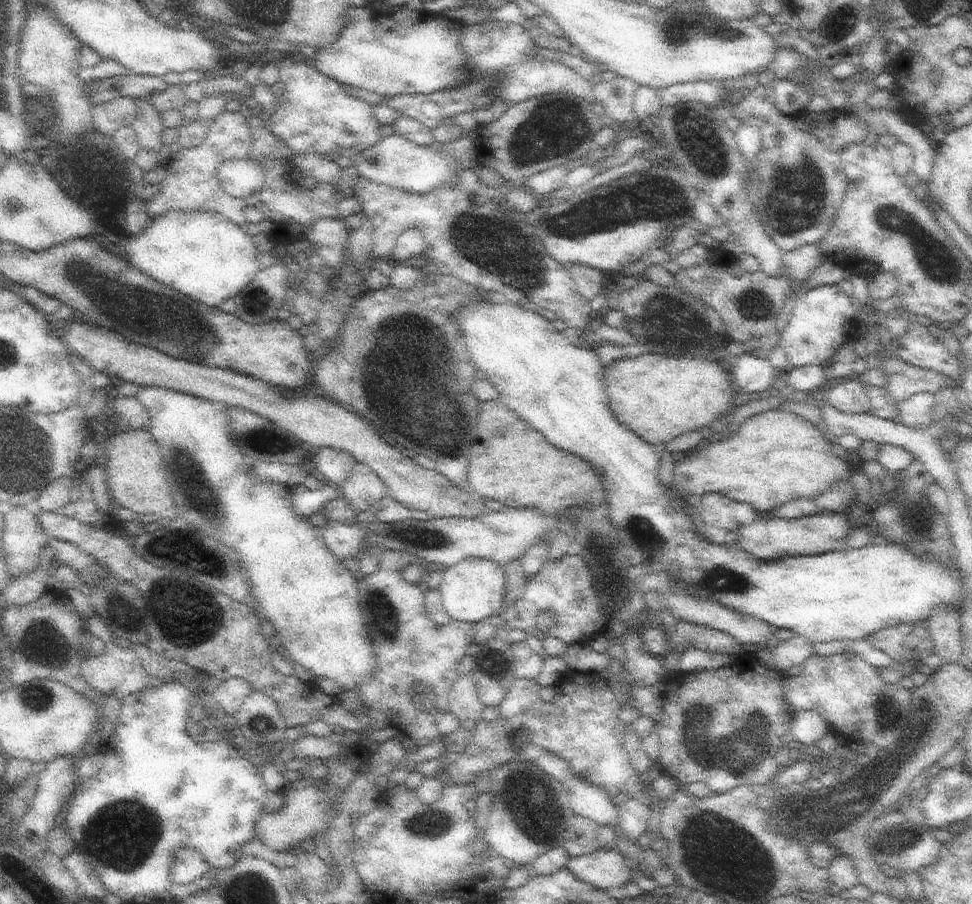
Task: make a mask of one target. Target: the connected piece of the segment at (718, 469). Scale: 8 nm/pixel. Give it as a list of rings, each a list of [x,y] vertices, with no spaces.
[[[782,409],[766,411],[747,418],[740,430],[718,444],[700,446],[698,454],[692,454],[682,462],[674,463],[671,487],[685,499],[697,500],[706,493],[720,493],[732,500],[751,504],[758,514],[771,513],[776,507],[792,499],[815,499],[836,483],[848,483],[854,468],[834,451],[830,436],[818,424],[796,413]]]

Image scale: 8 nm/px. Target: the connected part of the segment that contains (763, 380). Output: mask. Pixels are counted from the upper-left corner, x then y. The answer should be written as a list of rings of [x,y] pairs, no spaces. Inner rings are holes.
[[[748,353],[740,356],[738,364],[730,372],[736,390],[760,395],[775,392],[774,382],[778,380],[781,371],[772,365],[769,356],[762,358],[758,354]]]

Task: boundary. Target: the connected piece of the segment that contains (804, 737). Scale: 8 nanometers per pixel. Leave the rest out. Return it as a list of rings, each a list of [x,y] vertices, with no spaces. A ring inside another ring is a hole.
[[[801,710],[795,711],[793,721],[791,724],[791,730],[788,734],[788,738],[796,746],[802,746],[807,749],[814,749],[819,740],[822,740],[824,736],[829,734],[829,722],[823,717],[823,714],[816,712],[815,710]]]

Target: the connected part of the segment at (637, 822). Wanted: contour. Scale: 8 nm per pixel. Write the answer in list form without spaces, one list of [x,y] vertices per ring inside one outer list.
[[[630,797],[620,804],[619,819],[627,837],[640,838],[644,832],[649,832],[651,808],[642,798]]]

